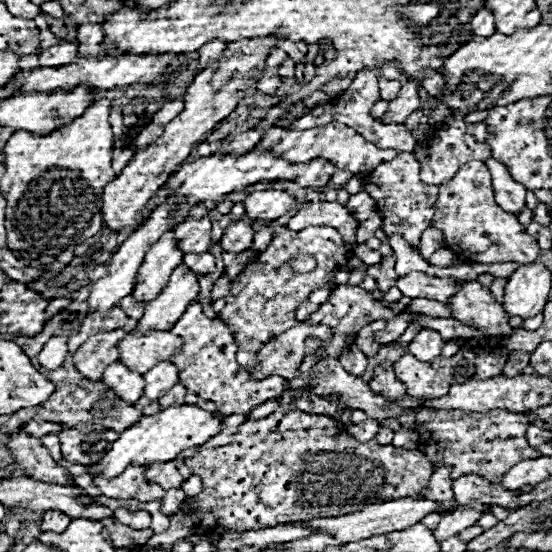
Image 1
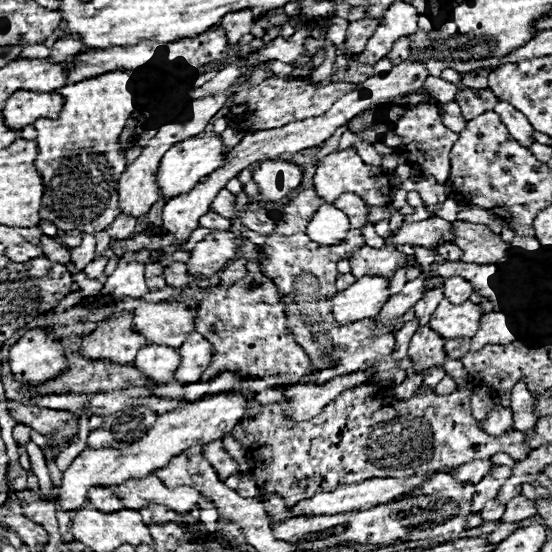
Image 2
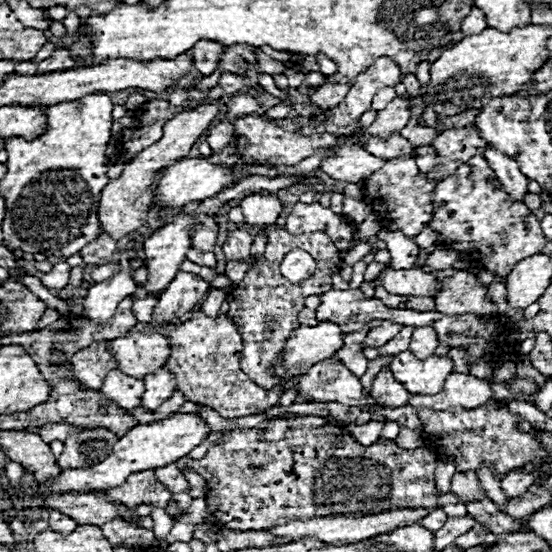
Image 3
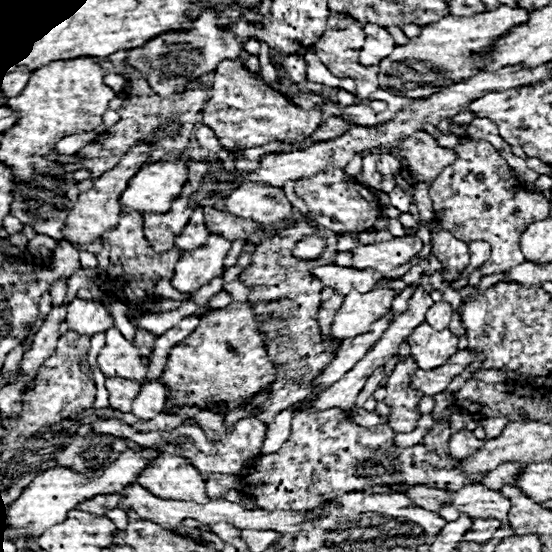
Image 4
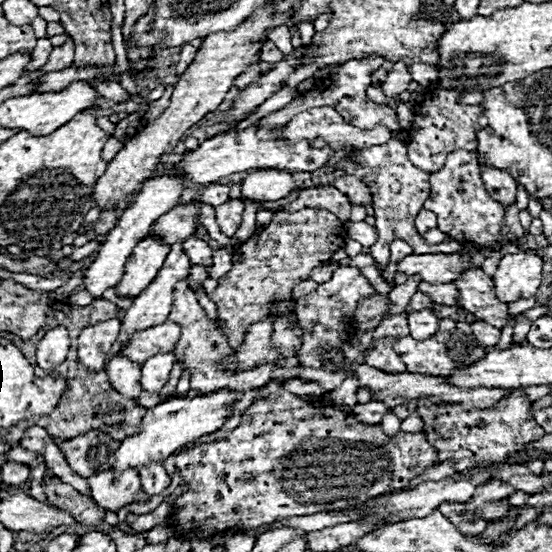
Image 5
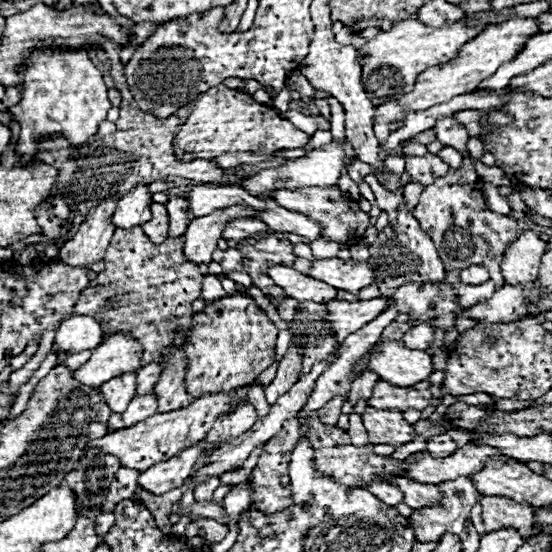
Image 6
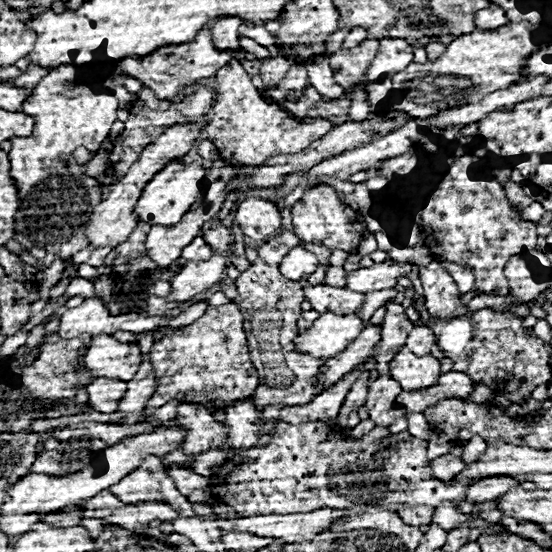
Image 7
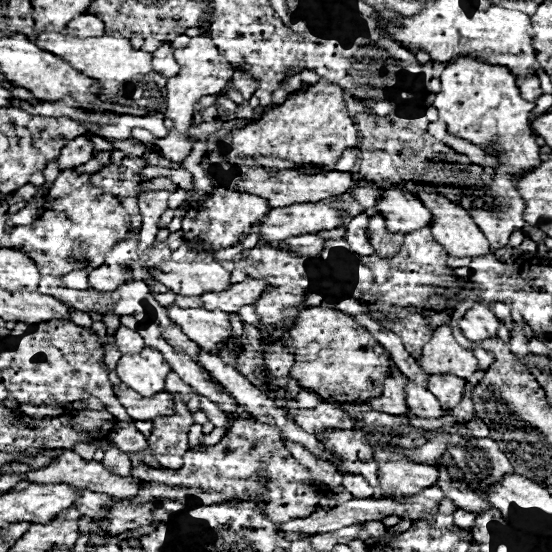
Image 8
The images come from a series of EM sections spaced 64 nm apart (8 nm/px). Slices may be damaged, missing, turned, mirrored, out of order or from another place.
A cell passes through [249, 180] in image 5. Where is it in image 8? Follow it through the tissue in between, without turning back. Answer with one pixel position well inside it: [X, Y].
[285, 222]

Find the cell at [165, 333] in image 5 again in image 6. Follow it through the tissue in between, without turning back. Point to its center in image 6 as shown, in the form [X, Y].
[120, 354]

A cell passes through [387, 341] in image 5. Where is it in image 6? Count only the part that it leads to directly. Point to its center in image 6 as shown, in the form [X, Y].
[384, 427]

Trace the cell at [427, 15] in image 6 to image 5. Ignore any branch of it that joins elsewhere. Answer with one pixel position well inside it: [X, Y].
[467, 3]

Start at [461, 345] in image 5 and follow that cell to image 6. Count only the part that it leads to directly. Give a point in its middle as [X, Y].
[399, 366]

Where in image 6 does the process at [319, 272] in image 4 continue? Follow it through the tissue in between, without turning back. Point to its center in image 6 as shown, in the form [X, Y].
[299, 287]

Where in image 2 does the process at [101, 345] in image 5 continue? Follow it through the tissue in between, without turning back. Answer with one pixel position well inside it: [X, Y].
[115, 339]

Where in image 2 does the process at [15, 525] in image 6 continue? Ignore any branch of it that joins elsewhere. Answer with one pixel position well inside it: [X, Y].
[211, 418]

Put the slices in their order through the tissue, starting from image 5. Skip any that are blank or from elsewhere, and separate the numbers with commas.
5, 1, 3, 2, 7, 4, 8, 6

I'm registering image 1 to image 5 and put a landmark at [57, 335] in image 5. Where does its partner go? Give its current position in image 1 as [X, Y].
[61, 340]

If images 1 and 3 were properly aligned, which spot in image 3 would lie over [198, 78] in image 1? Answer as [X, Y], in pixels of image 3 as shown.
[192, 81]

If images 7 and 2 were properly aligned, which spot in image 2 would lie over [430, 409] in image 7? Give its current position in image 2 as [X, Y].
[469, 355]

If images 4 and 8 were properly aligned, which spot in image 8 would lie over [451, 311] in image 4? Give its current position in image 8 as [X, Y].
[117, 339]

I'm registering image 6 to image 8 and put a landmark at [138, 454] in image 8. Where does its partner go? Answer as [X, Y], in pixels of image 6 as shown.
[421, 444]

